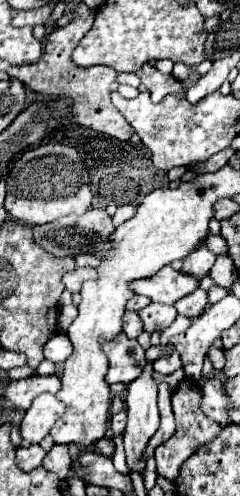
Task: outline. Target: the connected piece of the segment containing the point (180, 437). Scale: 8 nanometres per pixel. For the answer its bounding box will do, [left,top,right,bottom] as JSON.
[155,378,221,480]

